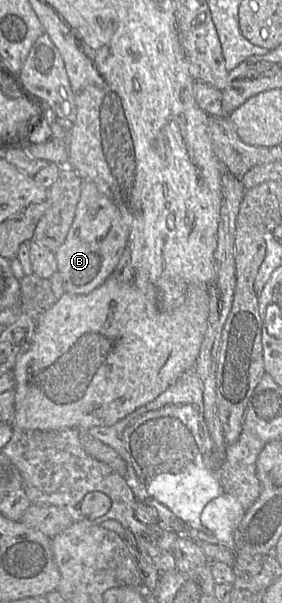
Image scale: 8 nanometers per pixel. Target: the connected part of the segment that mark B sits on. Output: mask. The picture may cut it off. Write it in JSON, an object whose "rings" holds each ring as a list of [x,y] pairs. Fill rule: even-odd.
{"rings":[[[82,180],[81,195],[75,217],[63,244],[55,252],[57,272],[61,275],[66,293],[86,295],[101,286],[114,271],[128,245],[129,228],[124,222],[118,207],[90,180]]]}

